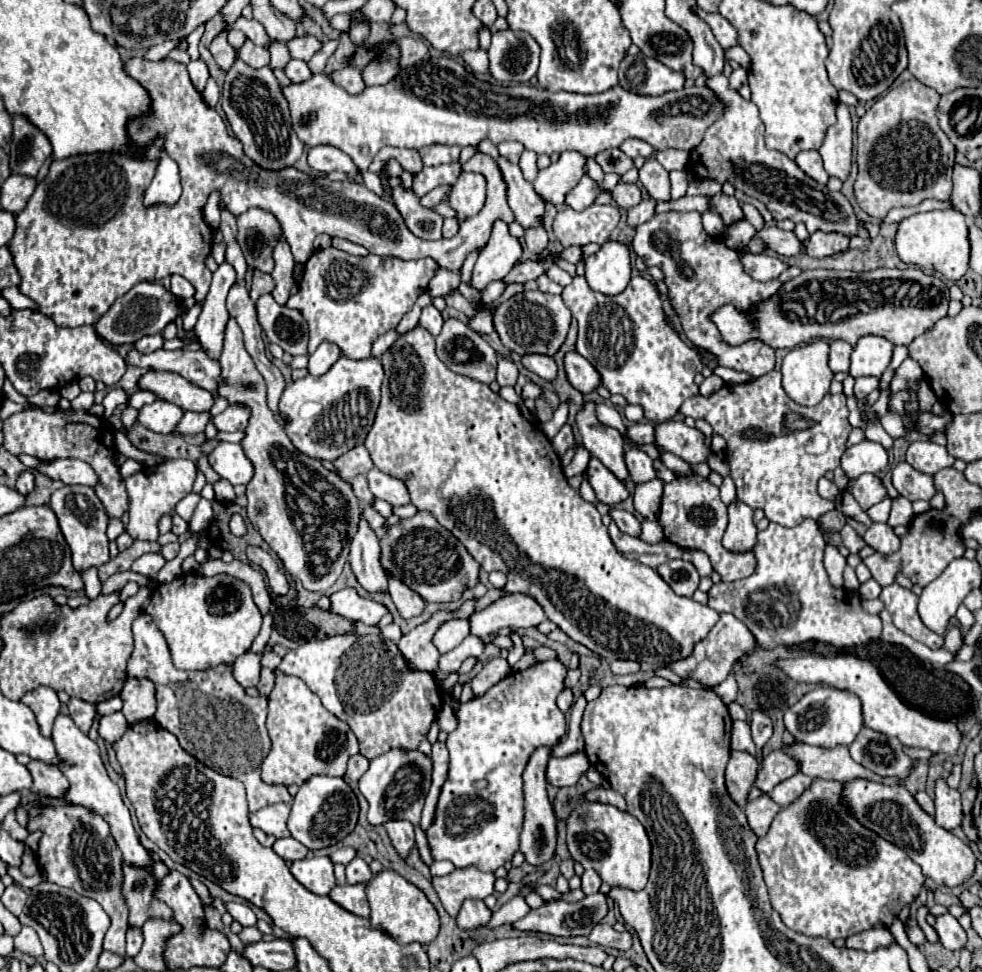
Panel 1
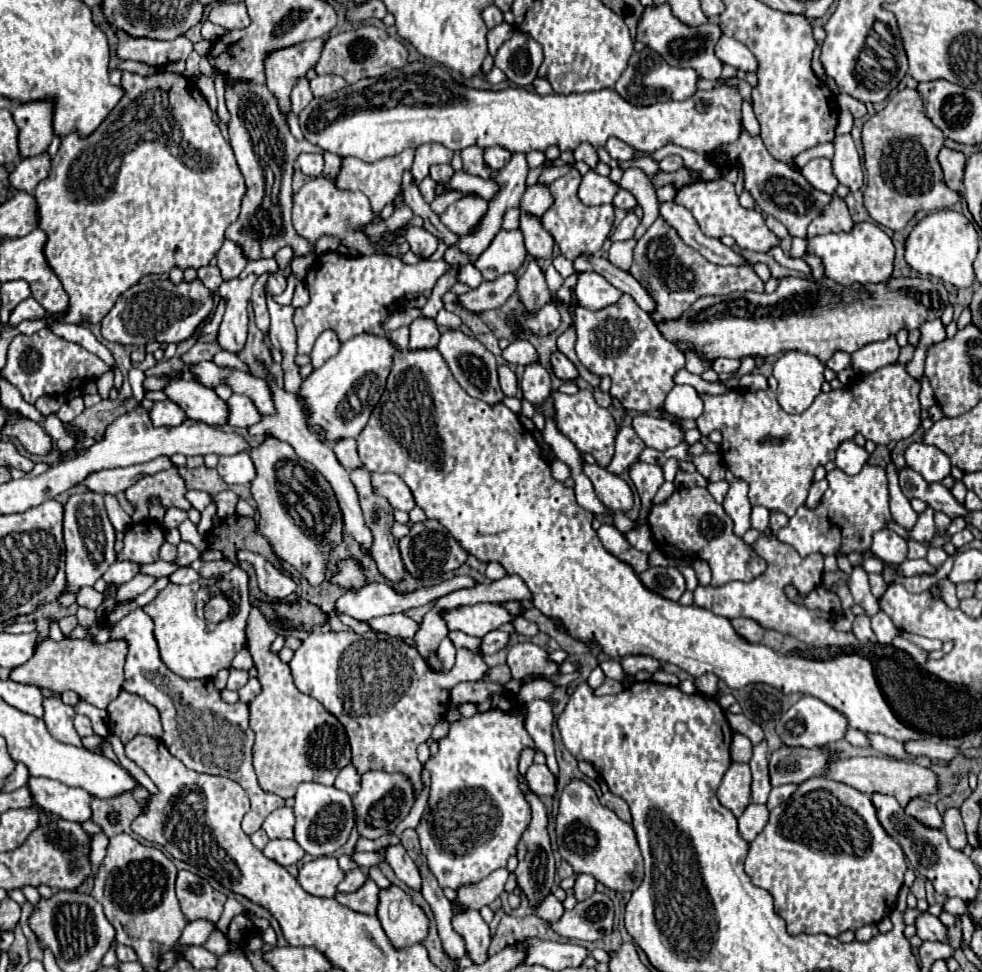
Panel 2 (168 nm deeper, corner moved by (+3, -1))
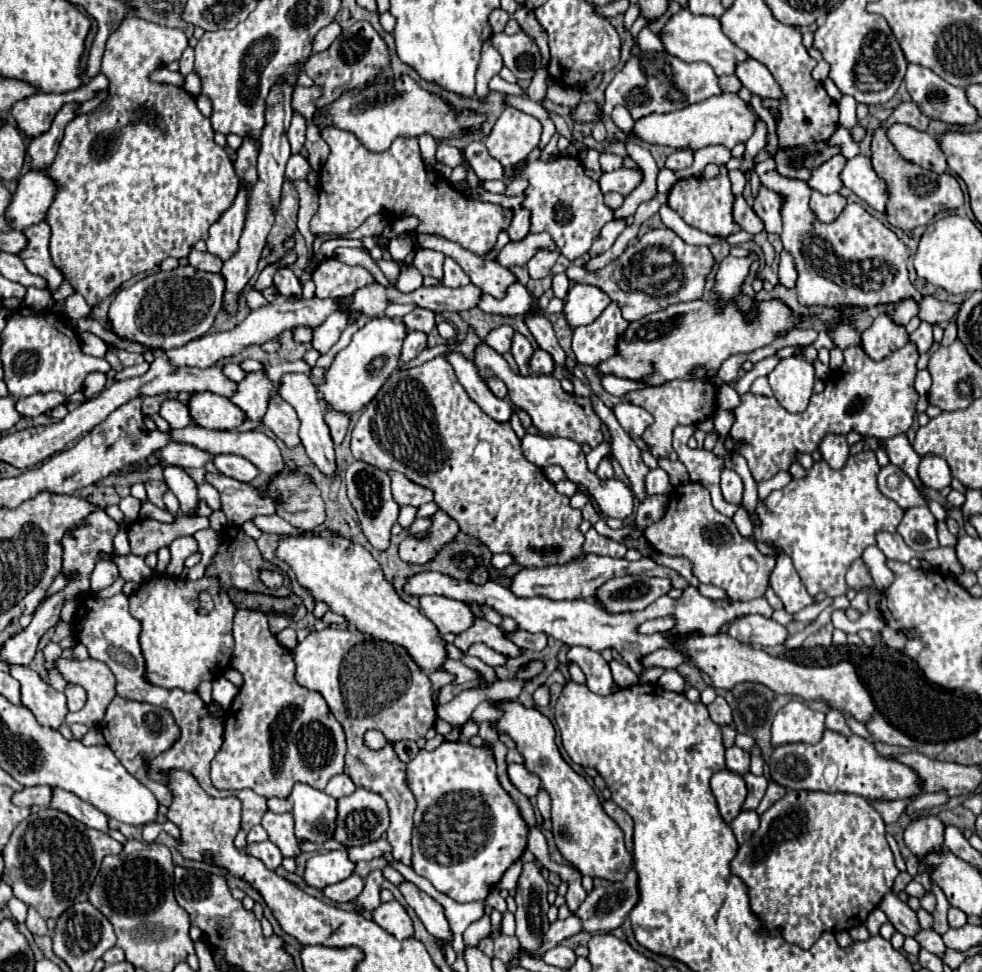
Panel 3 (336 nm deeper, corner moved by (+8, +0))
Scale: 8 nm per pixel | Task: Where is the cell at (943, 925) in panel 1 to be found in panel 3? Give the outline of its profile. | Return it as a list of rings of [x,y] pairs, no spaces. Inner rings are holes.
[[[889,891],[889,895],[885,895],[885,899],[881,899],[881,903],[877,905],[887,919],[891,921],[891,925],[903,933],[903,935],[915,935],[919,931],[919,923],[917,923],[917,915],[915,911],[911,911],[907,907],[907,903],[903,903],[893,891]]]

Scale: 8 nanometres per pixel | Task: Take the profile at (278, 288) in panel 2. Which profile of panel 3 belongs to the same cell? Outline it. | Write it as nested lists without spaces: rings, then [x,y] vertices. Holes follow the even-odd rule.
[[[279,269],[273,277],[273,285],[277,287],[277,291],[285,297],[297,297],[301,299],[301,293],[303,293],[303,283],[299,281],[299,277],[291,271],[291,269]]]

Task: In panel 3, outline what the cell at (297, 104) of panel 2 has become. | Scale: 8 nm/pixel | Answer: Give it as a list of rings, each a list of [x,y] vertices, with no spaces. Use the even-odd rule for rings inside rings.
[[[295,113],[293,115],[293,121],[291,121],[291,127],[287,131],[289,135],[289,145],[291,145],[291,153],[299,153],[303,143],[305,143],[305,129],[307,129],[307,123],[303,119],[303,115]]]

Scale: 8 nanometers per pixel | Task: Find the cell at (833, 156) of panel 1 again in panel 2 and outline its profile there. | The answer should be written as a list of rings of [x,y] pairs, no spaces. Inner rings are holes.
[[[838,134],[834,140],[834,156],[832,156],[832,172],[836,180],[850,190],[858,190],[862,186],[862,168],[860,158],[850,134]]]

